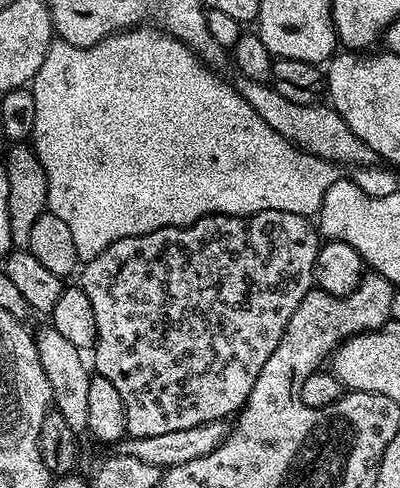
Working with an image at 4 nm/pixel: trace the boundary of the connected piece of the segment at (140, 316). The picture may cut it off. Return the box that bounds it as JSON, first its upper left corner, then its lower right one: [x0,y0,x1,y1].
[81,210,320,438]

